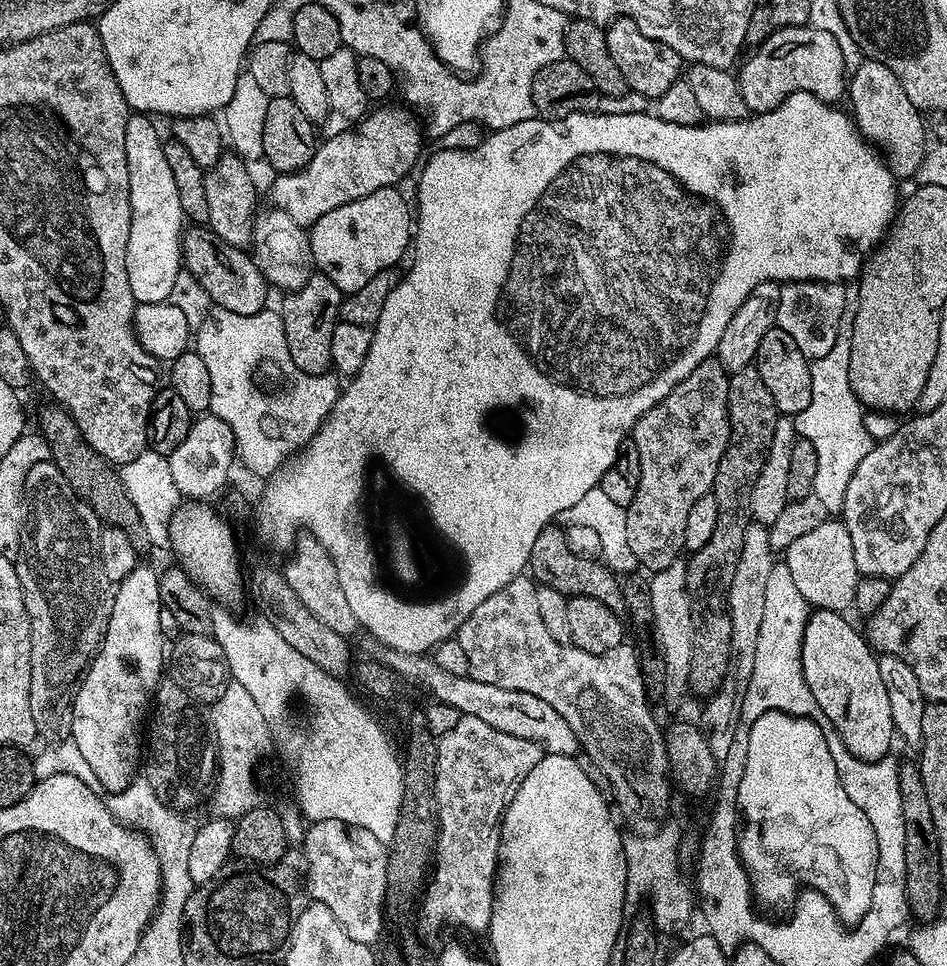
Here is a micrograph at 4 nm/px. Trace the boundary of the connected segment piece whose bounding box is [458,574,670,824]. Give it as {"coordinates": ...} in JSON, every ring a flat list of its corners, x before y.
{"coordinates":[[524,574,518,575,510,582,506,582,506,586,502,586,502,590,498,590,498,594,490,594,490,598,486,598,486,602,482,602,482,606,478,606,478,610,474,610,474,614,470,614,470,618,466,618,466,622,462,622,458,638,462,642,462,651,466,654,466,659,470,661,468,675,473,676,478,682,486,682,490,686,506,686,506,690,522,690,526,694,534,694,534,698,542,698,542,702,550,702,550,706,554,706,554,710,558,710,558,714,562,714,562,718,570,724,570,730,574,730,574,734,580,739,581,749,586,750,586,754,591,760,599,763,602,774,608,779,610,792,616,795,617,805,615,804,615,807,617,809,620,807,630,819,637,820,640,824,650,823,652,816,656,822,663,821,669,815,669,813,667,814,668,784,670,788,668,751,664,745,664,732,656,725,656,720,652,717,651,710,648,709,650,696,644,691,644,676,640,672,640,656,637,649,631,643,625,642,619,644,614,650,606,650,606,654,586,654,586,650,573,648,571,643,559,644,546,630,546,625,542,622,542,617,538,612,535,598,537,587,535,580]]}

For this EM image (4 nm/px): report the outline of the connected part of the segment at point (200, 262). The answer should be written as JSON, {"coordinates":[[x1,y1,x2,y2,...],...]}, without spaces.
{"coordinates":[[192,226,182,236,182,264,187,275,189,272,200,283,201,290,213,300,216,308,247,316,265,311,270,285,244,248,236,248,216,239,211,231]]}

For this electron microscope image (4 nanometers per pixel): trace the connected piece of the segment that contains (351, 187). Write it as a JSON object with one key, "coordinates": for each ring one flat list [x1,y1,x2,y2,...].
{"coordinates":[[388,106,377,107,380,108,377,112,369,111,348,132,321,139,306,167,277,175,272,184,271,207,284,211,298,226,308,230,314,222,318,222,322,214,338,206,348,204,351,200,366,198,366,194,374,194,374,190,399,185,399,180,412,167,415,169,421,159,422,124,407,112,407,107,384,107]]}

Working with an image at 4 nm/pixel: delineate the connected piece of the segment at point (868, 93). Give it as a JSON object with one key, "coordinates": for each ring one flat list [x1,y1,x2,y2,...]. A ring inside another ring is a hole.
{"coordinates":[[863,59,858,70,849,75,846,86,847,99,850,98,850,112,856,126,864,138,875,147,883,148,884,157,893,175,899,175,903,166,908,176,919,168,928,149,926,142,925,117,910,102,902,84,884,63]]}

